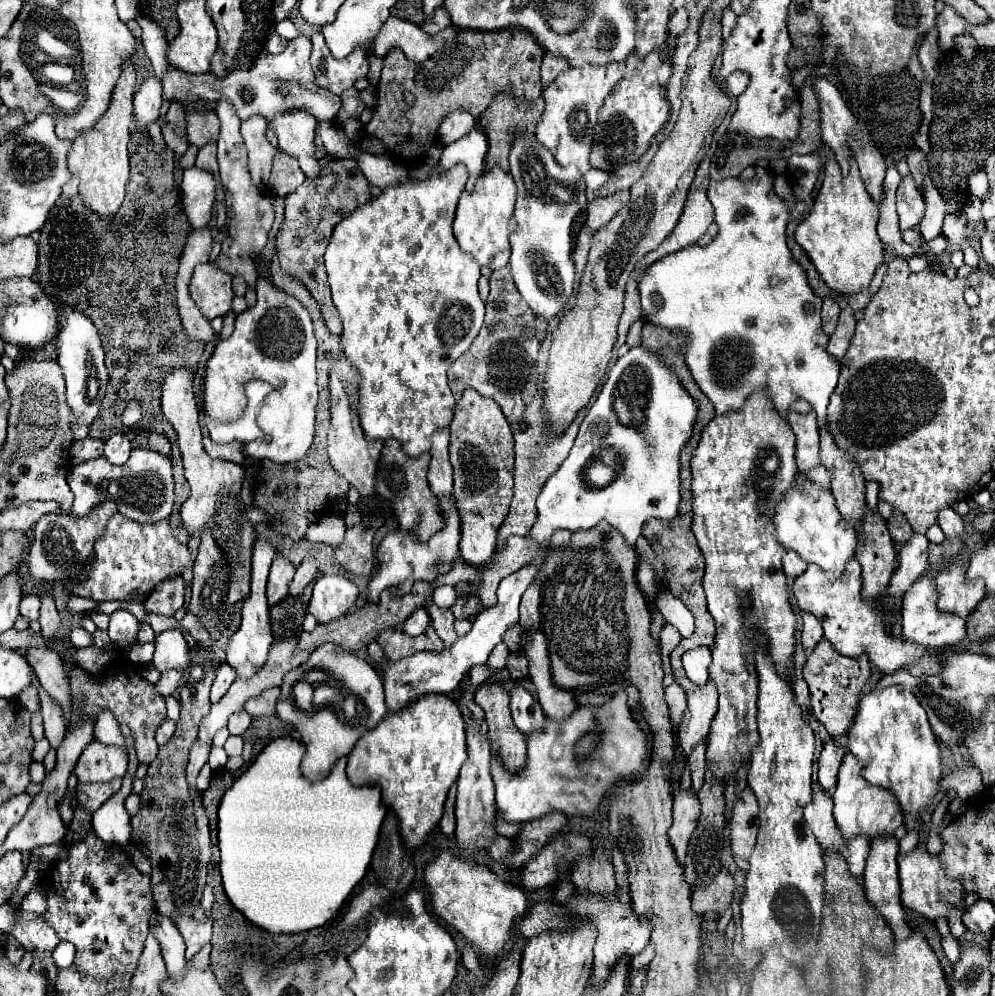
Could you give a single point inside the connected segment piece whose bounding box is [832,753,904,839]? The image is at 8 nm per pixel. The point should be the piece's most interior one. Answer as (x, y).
(859, 809)

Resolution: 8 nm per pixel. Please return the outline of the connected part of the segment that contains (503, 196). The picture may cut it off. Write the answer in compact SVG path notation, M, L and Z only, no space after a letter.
M494 165L490 171L484 171L474 187L472 193L464 191L460 201L458 201L458 209L456 209L456 219L454 219L454 237L458 241L458 245L462 247L462 251L470 253L482 267L490 267L490 269L500 269L508 265L510 259L510 241L508 235L512 233L512 217L514 217L514 203L516 203L516 185L512 181L512 177L508 173L504 173L498 165Z

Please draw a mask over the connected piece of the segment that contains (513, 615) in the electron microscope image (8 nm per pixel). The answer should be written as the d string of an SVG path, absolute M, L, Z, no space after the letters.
M538 557L538 559L530 561L528 565L524 565L522 569L518 569L516 573L512 573L510 577L502 579L500 587L498 587L498 605L480 611L478 617L474 619L472 631L464 637L458 637L458 641L452 645L452 649L442 651L442 655L422 651L422 653L414 653L412 657L404 657L402 661L396 661L396 663L386 661L386 665L380 671L384 677L386 705L388 705L390 713L408 707L410 703L414 703L416 699L420 699L422 695L428 695L428 693L442 693L442 695L454 693L454 689L460 685L460 677L466 675L466 671L470 671L470 667L486 663L494 645L502 641L504 631L508 627L512 627L514 623L518 623L520 597L528 589L528 585L534 581L534 577L538 575L542 563L544 563L544 557Z

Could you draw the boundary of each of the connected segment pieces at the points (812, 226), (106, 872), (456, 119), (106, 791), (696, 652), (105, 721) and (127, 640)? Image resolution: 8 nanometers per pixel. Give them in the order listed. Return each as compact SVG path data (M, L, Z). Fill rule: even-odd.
M828 159L814 207L796 227L794 237L814 263L828 289L842 295L856 295L870 287L876 269L884 263L884 245L876 233L876 221L878 205L868 195L856 161L852 161L848 177L842 177L838 161Z
M88 833L82 841L68 847L66 859L52 861L40 889L48 903L42 917L60 941L70 941L76 947L74 967L82 975L120 979L134 973L148 935L148 919L156 905L150 877L134 867L126 851L110 851L102 839Z
M454 111L440 125L440 131L438 131L440 133L440 141L444 145L450 145L450 143L458 141L460 137L464 137L466 133L470 133L474 127L476 127L476 119L470 113Z
M112 779L108 783L80 783L76 789L78 807L86 807L94 813L106 799L110 799L122 785L122 779Z
M696 647L692 651L686 651L682 655L684 661L684 669L690 681L698 683L698 685L706 685L708 681L708 667L712 661L712 653L710 647Z
M110 711L106 713L100 713L98 723L94 725L94 739L104 743L104 745L118 745L118 747L124 747L126 749L126 739L120 731L120 725L114 717L110 717Z
M118 609L110 615L108 633L110 633L110 639L114 643L118 643L120 647L134 644L138 629L140 629L140 621L132 613L128 613L126 609Z

